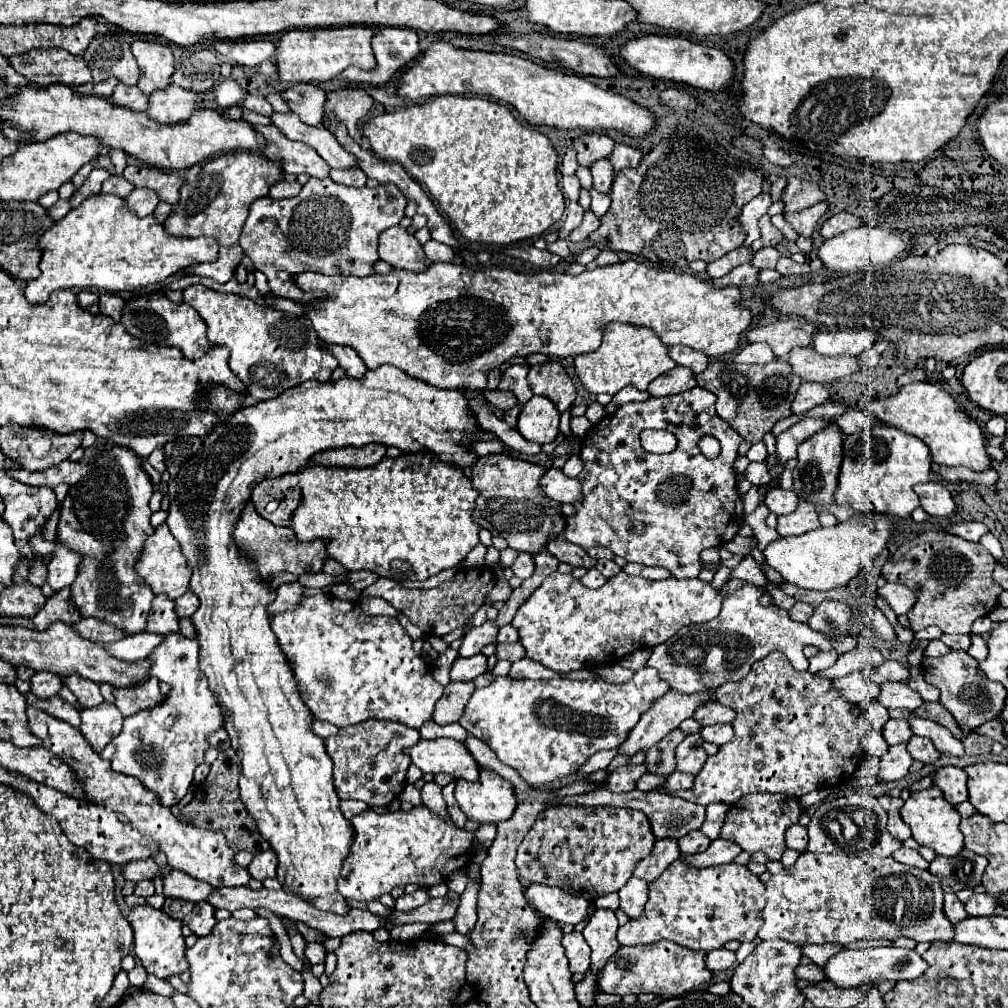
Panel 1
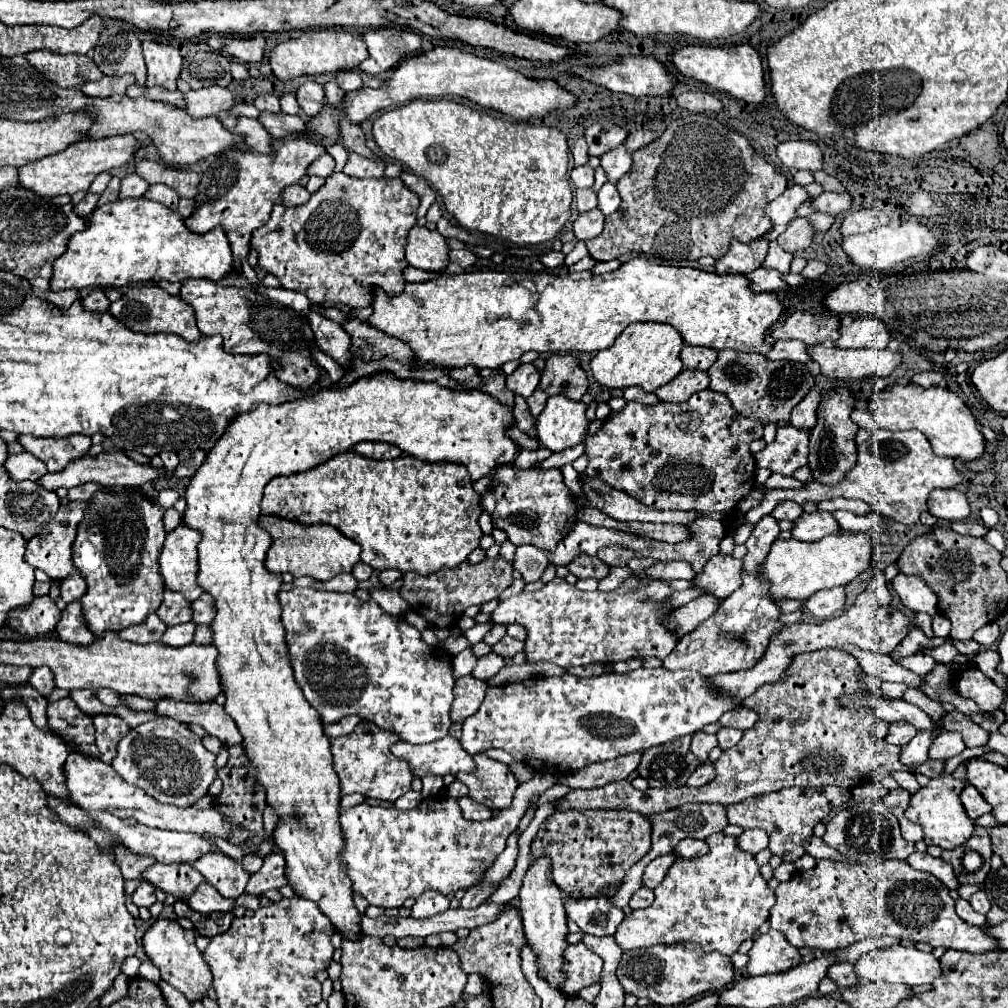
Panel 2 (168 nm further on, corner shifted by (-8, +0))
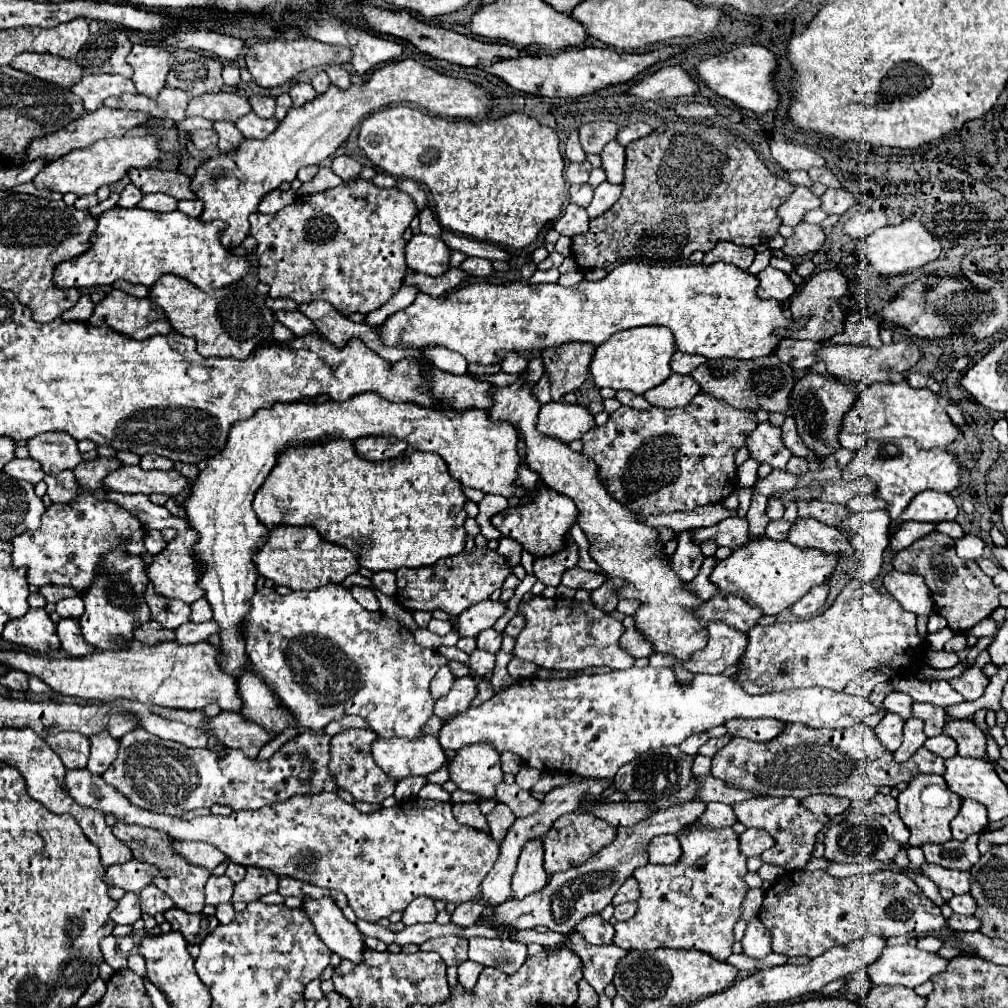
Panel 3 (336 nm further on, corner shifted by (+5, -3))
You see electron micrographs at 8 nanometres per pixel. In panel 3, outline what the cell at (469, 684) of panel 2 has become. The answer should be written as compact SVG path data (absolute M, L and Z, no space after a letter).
M462 676L454 682L452 690L438 698L436 700L436 706L434 706L434 714L442 720L448 720L450 716L456 716L456 714L462 714L470 708L474 696L476 696L476 680L472 676Z

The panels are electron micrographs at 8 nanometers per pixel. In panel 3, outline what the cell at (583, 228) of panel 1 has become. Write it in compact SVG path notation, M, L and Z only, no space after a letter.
M568 204L564 214L558 218L558 222L554 224L554 228L562 234L562 236L578 236L578 234L586 234L588 232L588 214L584 208L578 208L578 206L572 206Z

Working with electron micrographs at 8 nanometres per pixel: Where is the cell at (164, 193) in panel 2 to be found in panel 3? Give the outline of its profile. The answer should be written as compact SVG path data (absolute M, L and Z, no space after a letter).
M156 192L156 194L144 194L138 206L144 210L154 210L154 212L172 212L176 210L176 200L168 194Z

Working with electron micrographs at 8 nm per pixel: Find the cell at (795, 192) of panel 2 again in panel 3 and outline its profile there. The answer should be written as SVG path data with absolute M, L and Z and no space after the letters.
M796 186L794 192L778 206L776 214L778 218L782 220L782 224L786 226L796 226L802 222L802 216L812 210L812 208L818 208L820 206L820 198L814 196L810 192L810 188L804 188L804 186Z

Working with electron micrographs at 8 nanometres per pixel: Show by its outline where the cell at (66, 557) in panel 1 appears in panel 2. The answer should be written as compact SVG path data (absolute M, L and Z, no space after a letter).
M75 571L69 579L61 581L61 597L65 599L65 603L71 603L71 601L81 599L85 595L85 591L87 591L87 583L79 575L79 571Z

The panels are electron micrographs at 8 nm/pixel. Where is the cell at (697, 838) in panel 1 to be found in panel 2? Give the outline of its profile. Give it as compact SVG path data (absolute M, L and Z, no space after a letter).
M681 839L681 843L677 843L677 847L673 847L673 853L681 859L695 859L695 857L703 857L709 851L705 841L699 839Z

